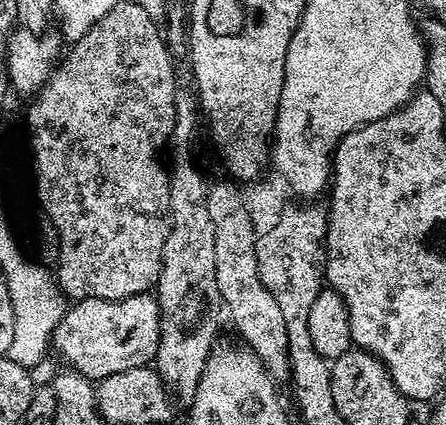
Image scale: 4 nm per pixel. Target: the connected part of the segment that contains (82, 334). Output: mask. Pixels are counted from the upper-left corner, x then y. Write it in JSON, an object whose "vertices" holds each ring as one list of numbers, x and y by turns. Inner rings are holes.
{"vertices":[[80,299,59,318,58,328,52,336,53,350,62,354,62,359,87,380,101,381,112,373,124,373,128,369,147,366,157,353,158,336,134,335,134,299]]}

